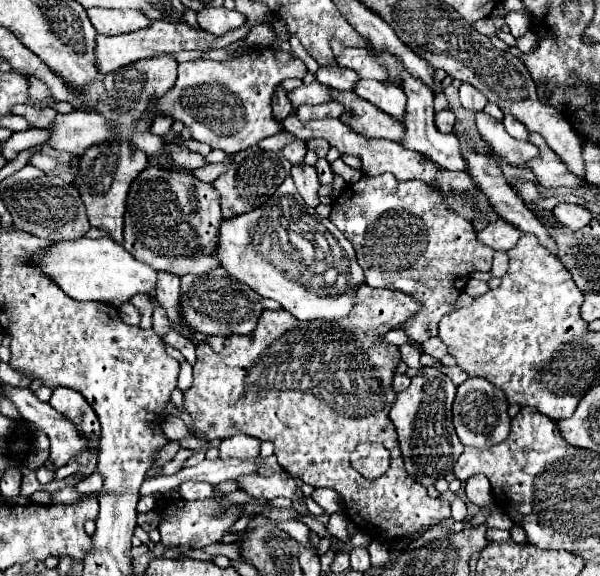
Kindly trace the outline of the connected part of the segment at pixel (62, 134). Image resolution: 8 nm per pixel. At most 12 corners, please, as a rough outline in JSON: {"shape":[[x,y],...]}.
{"shape":[[73,111],[49,125],[49,145],[81,155],[113,139],[99,113]]}

